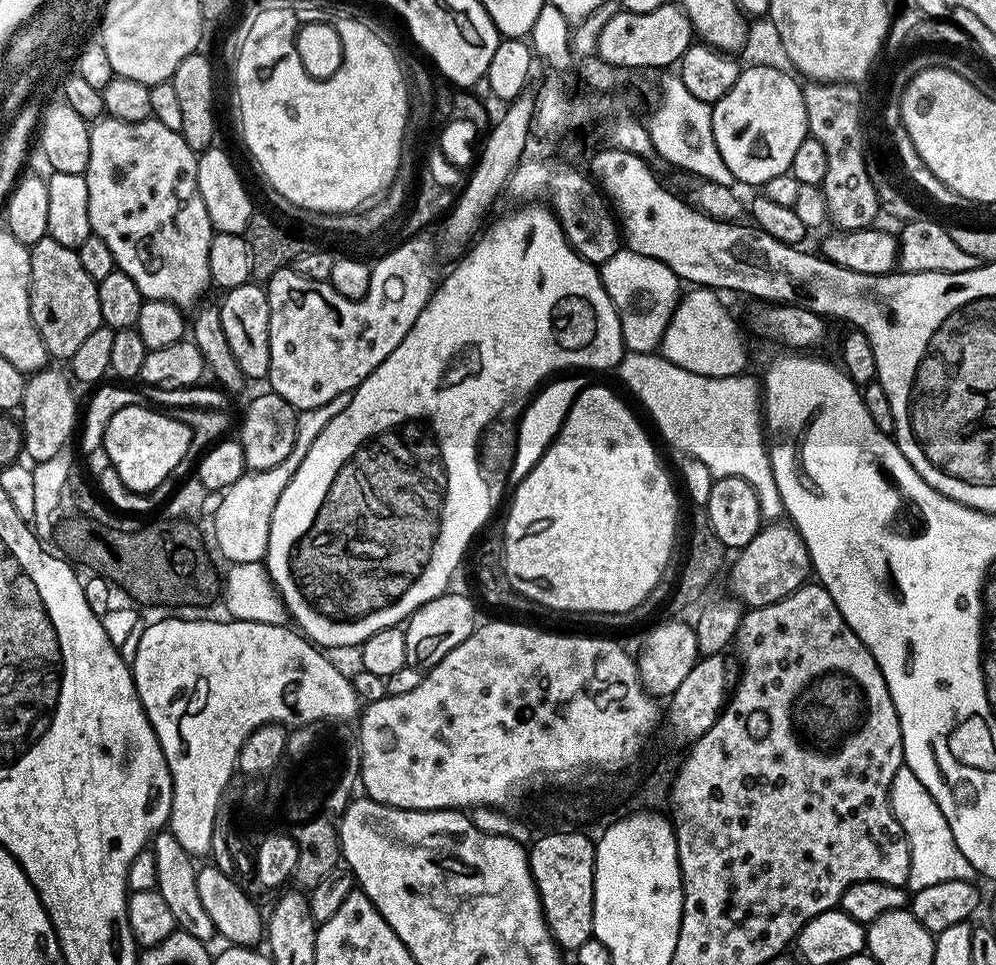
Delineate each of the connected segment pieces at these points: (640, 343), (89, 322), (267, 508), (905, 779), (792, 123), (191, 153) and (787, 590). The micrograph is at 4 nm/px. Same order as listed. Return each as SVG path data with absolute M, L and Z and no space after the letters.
M627 250L616 252L614 258L599 265L598 271L606 294L616 307L625 349L630 352L656 352L682 297L680 277L670 270L670 266L654 258L646 258L646 254Z
M44 236L31 245L30 270L30 318L53 361L71 361L81 343L89 334L102 326L102 310L98 306L97 280L82 270L82 258L76 249L54 242L52 236Z
M352 393L338 394L338 398L330 398L326 406L314 406L310 410L300 412L296 418L297 436L294 438L294 446L286 460L262 472L246 472L240 476L238 482L223 491L222 503L218 506L212 517L214 523L214 538L218 542L221 554L228 562L241 564L242 562L263 561L268 553L270 518L273 517L274 506L282 490L289 484L292 474L296 473L298 466L302 464L302 458L314 446L314 438L330 426L330 422L346 406L350 406Z
M902 766L898 774L894 774L894 782L890 786L890 802L894 818L898 818L908 839L910 874L907 887L912 892L926 890L926 886L938 886L938 882L977 879L976 868L970 866L966 854L962 854L962 850L958 850L958 842L954 842L950 822L946 822L946 814L938 810L938 802L934 802L930 790L926 790L926 786L918 782L918 774L914 774L914 770Z
M769 66L745 67L738 82L734 82L727 94L712 105L712 129L714 142L718 142L718 154L722 154L722 162L730 166L730 174L739 183L741 180L744 184L762 186L770 182L770 178L785 175L792 167L794 150L798 150L798 146L802 146L808 136L801 81L792 72L774 70Z
M105 115L91 125L90 162L84 177L92 235L102 238L102 242L110 246L117 269L130 274L134 286L138 286L145 300L161 300L185 310L195 309L208 288L213 287L210 242L214 229L210 214L206 214L206 202L202 202L202 194L198 190L198 154L181 132L169 130L154 119L122 122Z
M768 522L761 527L758 535L735 553L736 561L732 564L732 573L728 576L731 595L748 608L765 608L767 604L778 602L802 585L809 583L812 572L812 559L806 550L806 542L800 533L788 522Z

